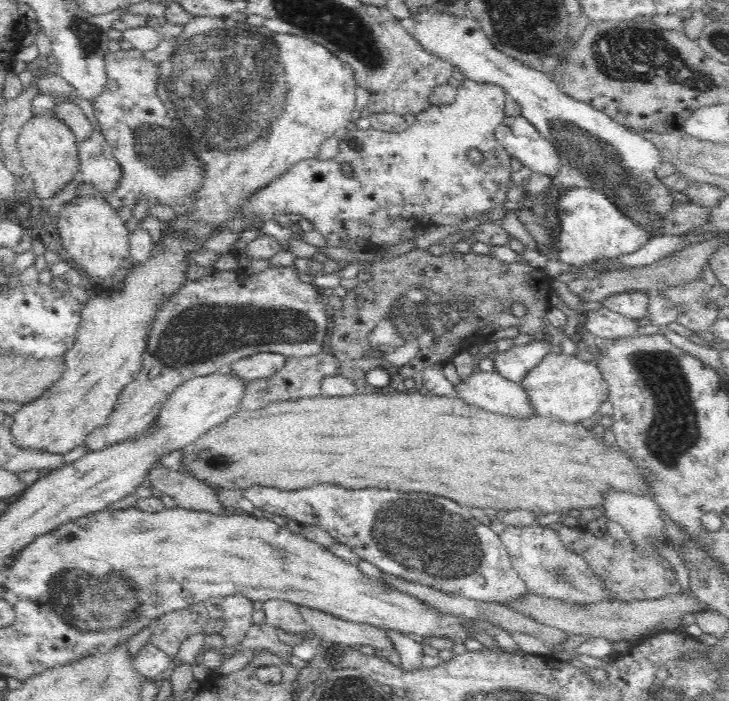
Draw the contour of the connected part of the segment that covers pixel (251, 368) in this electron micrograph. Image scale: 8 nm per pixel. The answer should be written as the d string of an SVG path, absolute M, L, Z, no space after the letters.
M278 351L257 352L232 364L234 369L244 379L256 380L276 374L287 363L289 356Z

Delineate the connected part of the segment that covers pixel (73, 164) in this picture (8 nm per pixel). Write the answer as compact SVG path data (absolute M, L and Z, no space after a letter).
M36 111L26 122L18 138L22 164L29 171L39 199L47 201L66 182L78 176L80 143L60 115L54 112Z

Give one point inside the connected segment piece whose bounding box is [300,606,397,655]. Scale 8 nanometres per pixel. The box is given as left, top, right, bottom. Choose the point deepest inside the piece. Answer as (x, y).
(322, 626)

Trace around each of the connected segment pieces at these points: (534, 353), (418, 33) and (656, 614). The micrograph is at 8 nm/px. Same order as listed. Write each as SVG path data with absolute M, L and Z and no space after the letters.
M547 336L541 341L514 345L507 351L495 355L493 360L498 373L510 380L522 381L528 372L534 370L552 352L552 343Z
M422 4L420 8L412 10L408 16L400 21L405 30L412 37L414 43L424 49L424 53L435 56L436 59L448 63L453 70L460 72L464 80L472 81L482 87L496 87L505 94L505 98L512 100L520 107L521 115L539 132L559 149L562 158L562 174L559 180L554 180L556 186L582 187L604 193L610 197L624 213L632 216L638 223L650 231L657 225L659 216L667 211L674 202L670 191L663 187L661 179L656 177L654 169L658 163L658 151L645 138L630 132L627 127L616 122L605 112L592 108L585 101L573 99L559 90L559 84L544 72L535 70L524 62L513 58L508 53L501 52L484 32L479 22L471 17L457 16L440 10L437 6Z
M527 590L516 598L498 602L500 606L509 608L528 616L536 623L562 631L566 636L583 636L586 639L603 638L610 644L615 642L631 642L649 632L660 628L665 622L675 624L683 618L698 618L707 611L693 594L682 592L677 595L668 595L654 600L619 601L617 599L600 599L591 603L578 603L568 599L546 597L534 591Z

